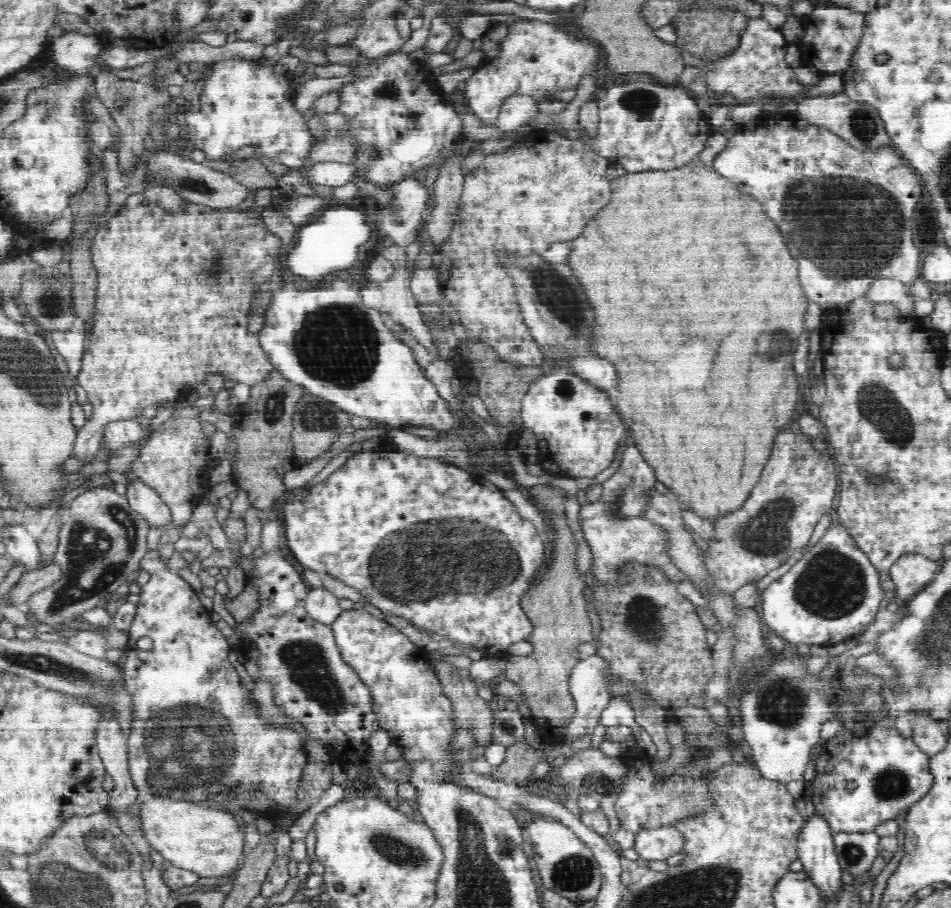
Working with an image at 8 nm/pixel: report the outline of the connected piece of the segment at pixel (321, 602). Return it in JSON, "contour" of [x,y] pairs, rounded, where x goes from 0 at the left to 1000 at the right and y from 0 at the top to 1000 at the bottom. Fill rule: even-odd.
{"contour":[[[326,646],[321,659],[321,672],[327,681],[345,689],[358,678],[361,673],[355,666],[355,659],[347,651],[340,648]]]}

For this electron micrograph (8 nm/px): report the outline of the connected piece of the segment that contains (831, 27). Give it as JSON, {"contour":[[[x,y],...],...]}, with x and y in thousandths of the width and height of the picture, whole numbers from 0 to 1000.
{"contour":[[[856,7],[852,17],[844,20],[846,40],[837,50],[842,54],[842,68],[856,73],[864,83],[885,80],[896,70],[902,47],[906,44],[907,14],[893,7]]]}

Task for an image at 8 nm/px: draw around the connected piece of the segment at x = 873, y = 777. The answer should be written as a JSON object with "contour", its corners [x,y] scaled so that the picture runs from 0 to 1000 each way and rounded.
{"contour":[[[898,794],[886,800],[886,805],[875,815],[871,815],[869,824],[862,826],[860,837],[860,855],[854,866],[856,870],[856,888],[862,901],[873,910],[876,917],[913,917],[930,906],[940,902],[946,892],[959,890],[978,872],[982,856],[977,849],[978,831],[959,813],[951,813],[942,804],[927,804],[923,797],[909,800],[905,794]]]}

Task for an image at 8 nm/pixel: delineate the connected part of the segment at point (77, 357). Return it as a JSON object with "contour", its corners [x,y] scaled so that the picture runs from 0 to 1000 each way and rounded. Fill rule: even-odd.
{"contour":[[[82,350],[78,362],[68,366],[55,365],[53,369],[61,389],[63,389],[63,394],[69,398],[72,412],[76,417],[81,417],[89,390],[91,374],[89,357]]]}

